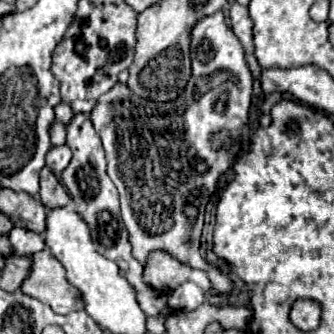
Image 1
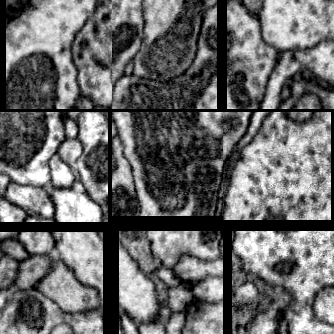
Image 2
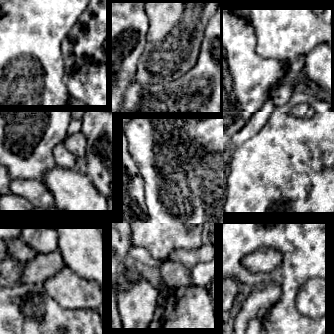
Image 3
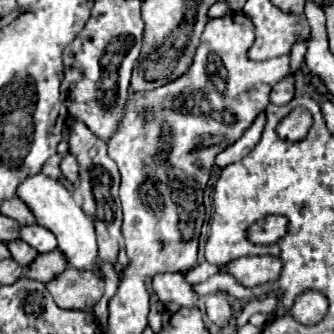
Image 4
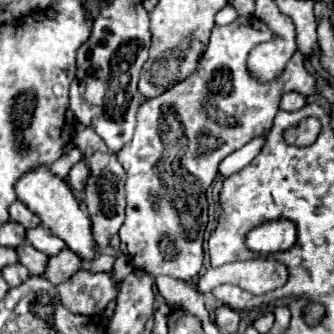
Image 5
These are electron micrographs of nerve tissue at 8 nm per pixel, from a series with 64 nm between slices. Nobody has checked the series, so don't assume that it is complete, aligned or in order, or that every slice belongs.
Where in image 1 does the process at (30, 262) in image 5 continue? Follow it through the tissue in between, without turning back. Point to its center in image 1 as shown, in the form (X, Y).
(0, 245)

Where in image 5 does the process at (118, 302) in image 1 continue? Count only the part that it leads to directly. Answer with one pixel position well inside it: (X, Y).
(51, 201)

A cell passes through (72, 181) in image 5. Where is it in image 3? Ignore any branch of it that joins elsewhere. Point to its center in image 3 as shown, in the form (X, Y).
(76, 144)

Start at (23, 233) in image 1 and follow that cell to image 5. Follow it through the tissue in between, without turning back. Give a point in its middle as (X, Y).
(40, 238)

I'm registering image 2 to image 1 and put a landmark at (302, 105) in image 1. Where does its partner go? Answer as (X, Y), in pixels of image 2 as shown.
(319, 86)

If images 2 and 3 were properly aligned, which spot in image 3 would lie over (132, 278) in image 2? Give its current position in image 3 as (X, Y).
(116, 264)

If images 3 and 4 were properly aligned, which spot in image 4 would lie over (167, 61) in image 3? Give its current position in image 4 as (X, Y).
(162, 66)

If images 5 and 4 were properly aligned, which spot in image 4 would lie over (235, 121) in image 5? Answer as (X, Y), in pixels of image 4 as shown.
(227, 116)

